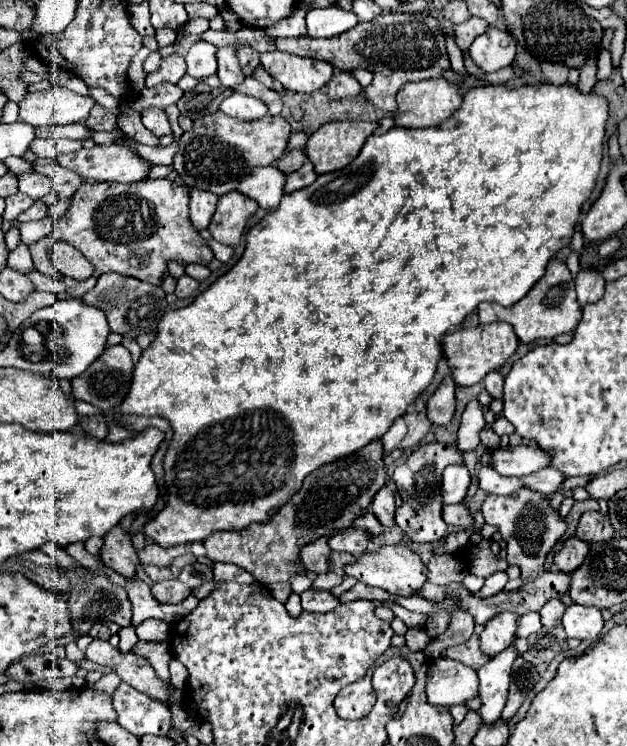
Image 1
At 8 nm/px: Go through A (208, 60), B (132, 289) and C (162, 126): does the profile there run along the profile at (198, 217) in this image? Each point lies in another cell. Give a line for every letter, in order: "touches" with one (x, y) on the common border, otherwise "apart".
A: apart
B: apart
C: apart

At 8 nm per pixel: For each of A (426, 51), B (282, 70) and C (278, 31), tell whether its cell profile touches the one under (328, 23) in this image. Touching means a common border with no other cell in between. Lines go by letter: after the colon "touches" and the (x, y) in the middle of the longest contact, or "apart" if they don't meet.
A: touches (335, 35)
B: apart
C: touches (305, 26)

